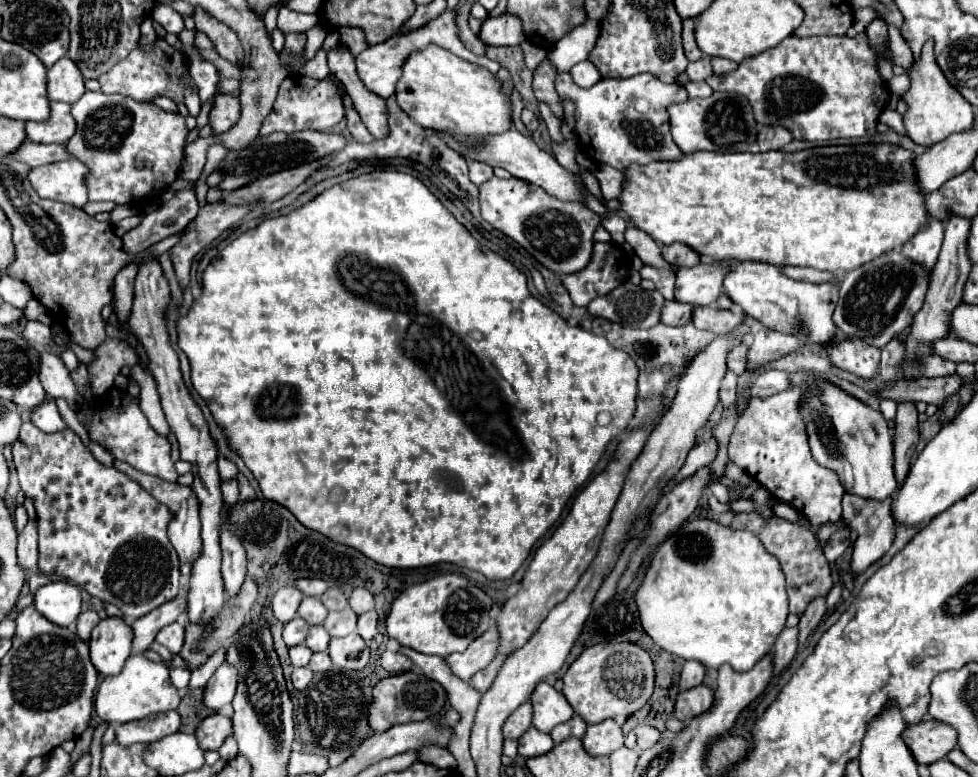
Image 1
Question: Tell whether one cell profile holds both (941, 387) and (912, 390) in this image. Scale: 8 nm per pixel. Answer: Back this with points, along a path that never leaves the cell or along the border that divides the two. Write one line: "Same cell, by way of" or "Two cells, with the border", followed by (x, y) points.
Same cell, by way of (940, 390)

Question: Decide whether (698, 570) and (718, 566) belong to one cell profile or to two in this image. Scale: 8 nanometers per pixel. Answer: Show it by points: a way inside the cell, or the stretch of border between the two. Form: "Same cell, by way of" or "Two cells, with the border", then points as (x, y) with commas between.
Same cell, by way of (708, 568)

